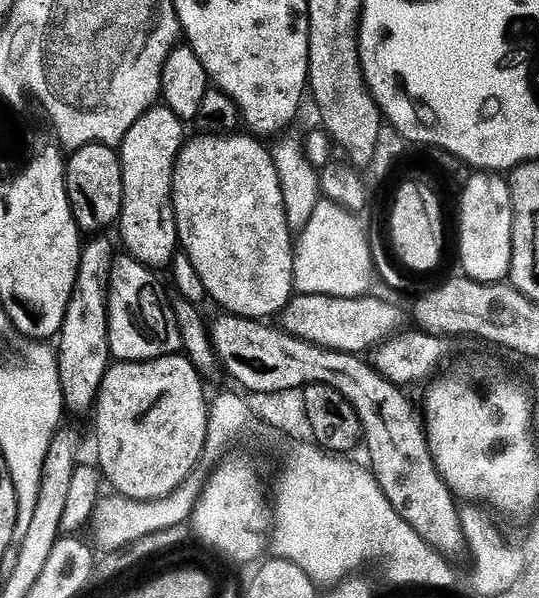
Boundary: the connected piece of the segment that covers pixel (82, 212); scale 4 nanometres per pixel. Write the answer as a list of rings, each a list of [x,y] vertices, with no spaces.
[[[100,144],[75,148],[66,162],[66,186],[79,229],[102,231],[105,225],[113,226],[122,215],[124,199],[122,159],[119,150],[112,145]]]

